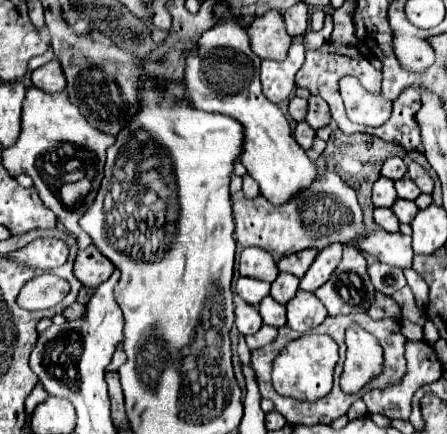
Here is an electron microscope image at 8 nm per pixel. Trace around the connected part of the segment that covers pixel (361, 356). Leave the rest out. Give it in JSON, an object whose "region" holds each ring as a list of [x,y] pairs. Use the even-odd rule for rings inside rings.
{"region":[[[352,324],[346,332],[346,362],[340,376],[340,388],[346,394],[358,394],[370,380],[382,374],[384,350],[380,342],[364,332],[358,324]]]}

